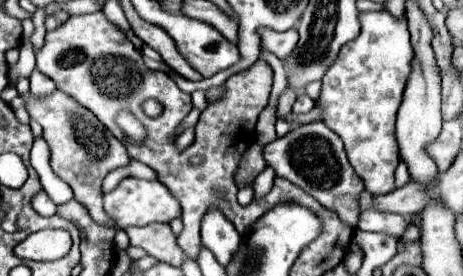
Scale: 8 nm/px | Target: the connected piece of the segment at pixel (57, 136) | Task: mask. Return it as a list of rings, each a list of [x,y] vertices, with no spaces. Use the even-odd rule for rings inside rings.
[[[55,90],[45,100],[31,98],[27,104],[27,112],[33,120],[37,120],[43,126],[43,138],[47,140],[51,150],[51,168],[57,172],[61,180],[65,180],[71,186],[77,202],[85,204],[85,208],[89,210],[97,224],[117,228],[113,220],[107,220],[107,214],[103,210],[101,182],[111,170],[125,166],[129,162],[125,146],[93,116],[93,112],[77,104],[65,92]]]

